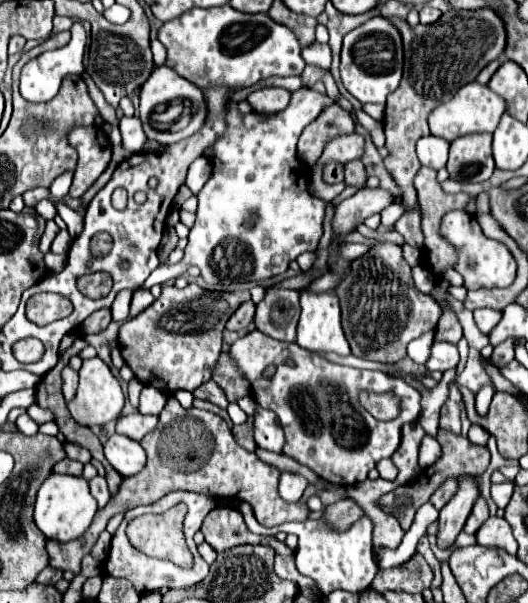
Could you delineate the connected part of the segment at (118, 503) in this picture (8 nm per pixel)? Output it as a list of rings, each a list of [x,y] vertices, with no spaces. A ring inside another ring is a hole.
[[[173,395],[161,411],[157,427],[141,439],[141,447],[147,453],[147,463],[143,471],[123,479],[119,493],[111,497],[107,507],[95,515],[89,531],[85,531],[81,539],[73,539],[69,543],[57,543],[53,539],[47,541],[47,553],[51,559],[49,565],[53,569],[73,571],[77,575],[83,555],[91,551],[99,533],[105,531],[107,521],[115,513],[125,513],[139,505],[151,505],[175,489],[195,491],[215,499],[237,497],[241,501],[247,501],[251,503],[255,517],[261,525],[281,525],[287,519],[307,519],[311,513],[309,507],[301,503],[287,503],[279,497],[279,469],[263,463],[255,453],[237,445],[229,425],[219,415],[195,407],[183,409]]]

